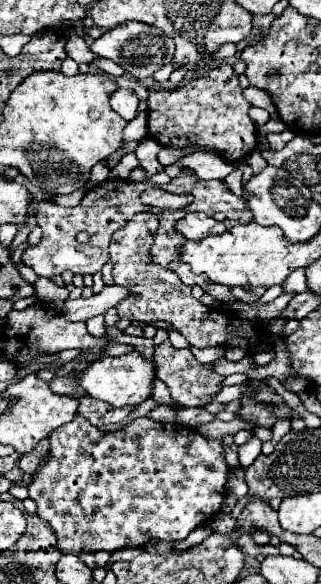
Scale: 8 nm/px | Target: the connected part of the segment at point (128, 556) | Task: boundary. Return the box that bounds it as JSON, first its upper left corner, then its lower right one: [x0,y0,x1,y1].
[107,547,145,566]

